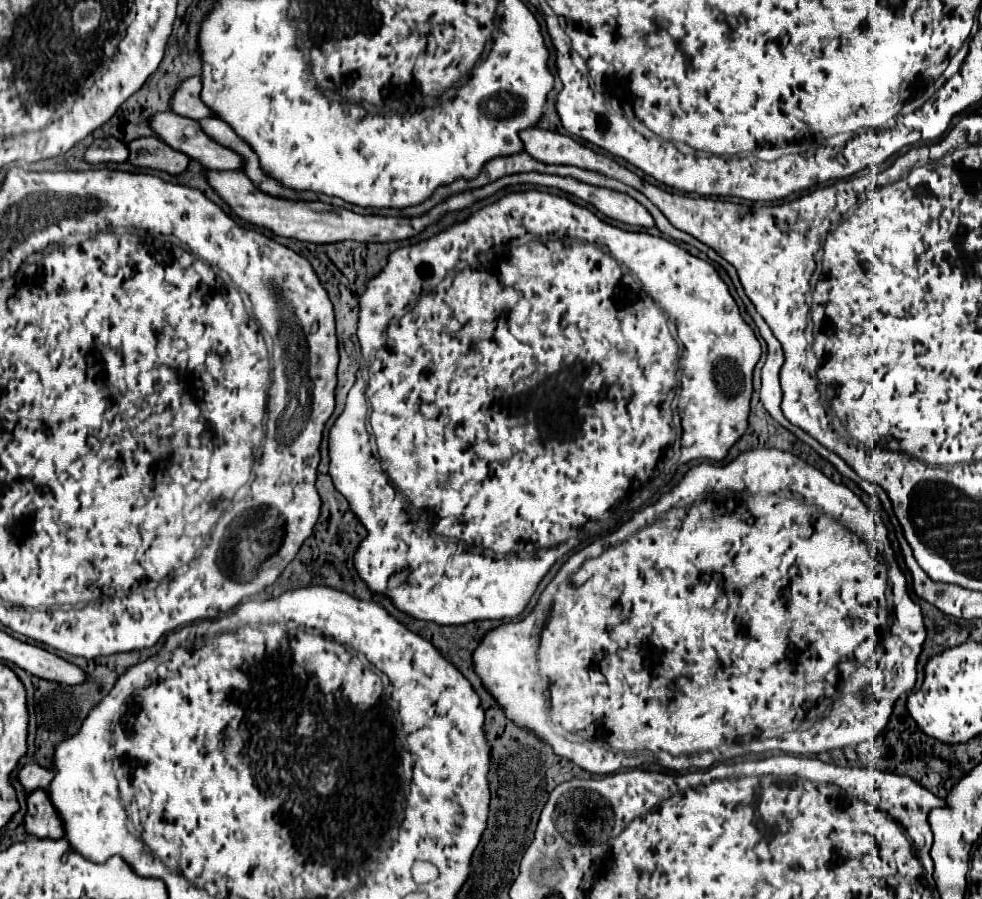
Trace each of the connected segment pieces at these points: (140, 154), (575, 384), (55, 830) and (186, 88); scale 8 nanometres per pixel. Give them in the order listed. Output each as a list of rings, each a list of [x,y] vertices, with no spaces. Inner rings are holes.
[[[137,138],[129,142],[129,162],[137,168],[153,168],[167,174],[181,174],[189,166],[189,156],[167,148],[161,138]]]
[[[537,190],[505,194],[501,200],[473,212],[467,220],[449,226],[447,230],[427,240],[393,250],[389,254],[385,268],[369,280],[365,292],[359,298],[357,336],[359,336],[363,356],[365,358],[369,354],[375,356],[375,360],[369,366],[369,384],[365,384],[361,374],[357,376],[357,386],[353,386],[347,396],[345,414],[341,414],[335,420],[329,434],[329,456],[331,456],[329,472],[331,472],[333,484],[347,498],[349,508],[359,518],[359,522],[367,528],[367,536],[361,540],[361,544],[355,550],[353,564],[355,564],[357,574],[361,576],[361,580],[367,584],[367,588],[373,594],[389,596],[397,610],[417,620],[437,622],[441,626],[459,626],[459,624],[469,624],[475,620],[517,618],[529,604],[533,592],[537,590],[539,582],[545,578],[549,568],[557,559],[571,552],[579,544],[578,537],[573,536],[577,536],[577,532],[591,520],[611,518],[613,508],[619,506],[627,498],[627,490],[629,490],[629,496],[633,496],[635,490],[651,482],[655,468],[659,472],[663,470],[659,466],[659,460],[665,454],[663,450],[675,442],[675,432],[671,428],[671,420],[673,420],[671,402],[675,398],[675,386],[679,380],[677,375],[679,364],[683,372],[681,394],[679,394],[683,448],[681,448],[679,463],[687,464],[691,460],[721,462],[727,456],[729,448],[747,430],[749,402],[753,394],[753,370],[761,358],[761,344],[755,338],[755,332],[751,330],[749,324],[745,324],[745,320],[739,314],[737,302],[729,294],[727,284],[721,280],[719,272],[707,260],[701,260],[689,254],[685,248],[661,236],[653,236],[647,232],[629,232],[629,230],[611,226],[599,220],[591,210],[577,206],[567,198],[561,198],[549,192],[537,192]],[[631,272],[639,280],[643,280],[645,288],[651,290],[653,298],[641,288],[641,284],[633,278]],[[663,312],[667,312],[669,320],[677,326],[677,340],[683,350],[681,360],[678,354],[679,345],[670,334],[667,316]],[[591,368],[599,370],[599,400],[589,400],[589,394],[581,392],[583,374],[589,372]],[[367,398],[371,402],[369,424],[377,442],[381,464],[371,454],[371,446],[369,446]],[[409,506],[415,508],[417,514],[423,514],[423,512],[429,514],[431,518],[427,522],[429,526],[421,522],[413,524],[409,520]]]
[[[35,790],[29,794],[25,826],[27,832],[37,838],[63,838],[61,816],[57,816],[57,810],[49,800],[47,790]]]
[[[187,78],[179,84],[171,108],[175,114],[185,116],[185,118],[193,118],[193,120],[203,120],[203,118],[213,118],[213,110],[203,104],[201,100],[201,78]]]

